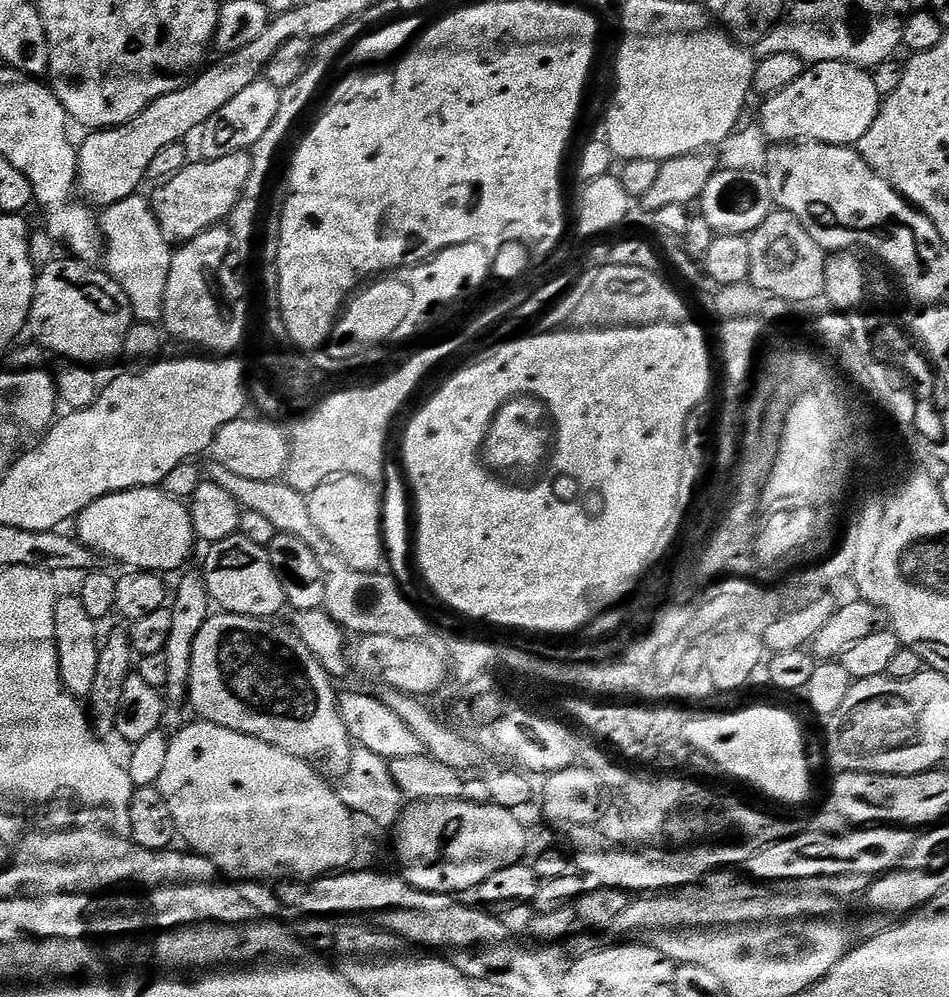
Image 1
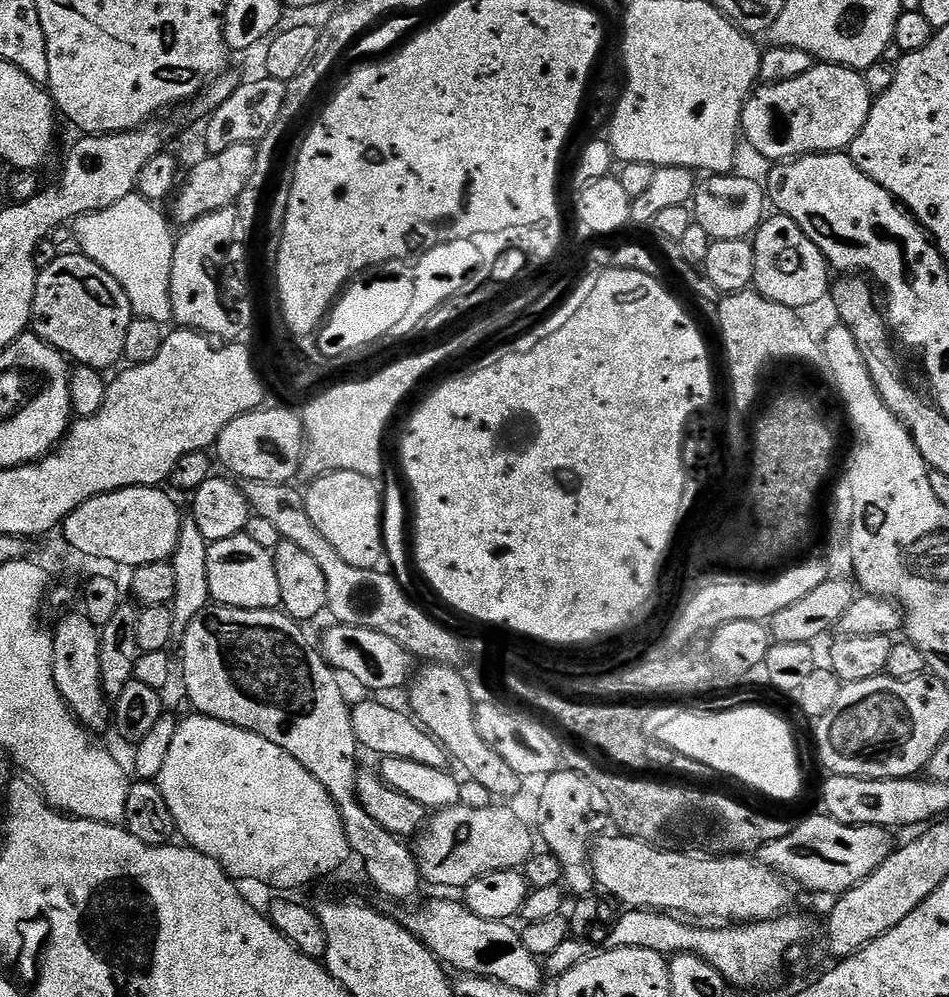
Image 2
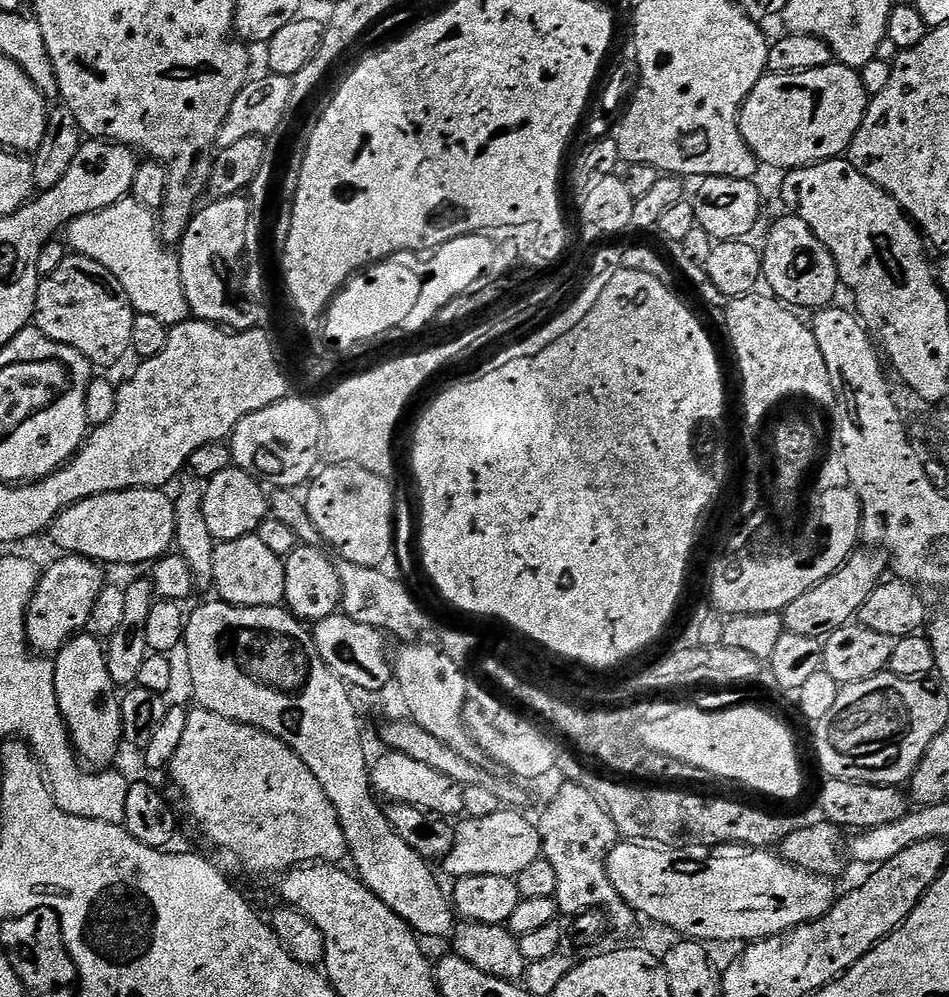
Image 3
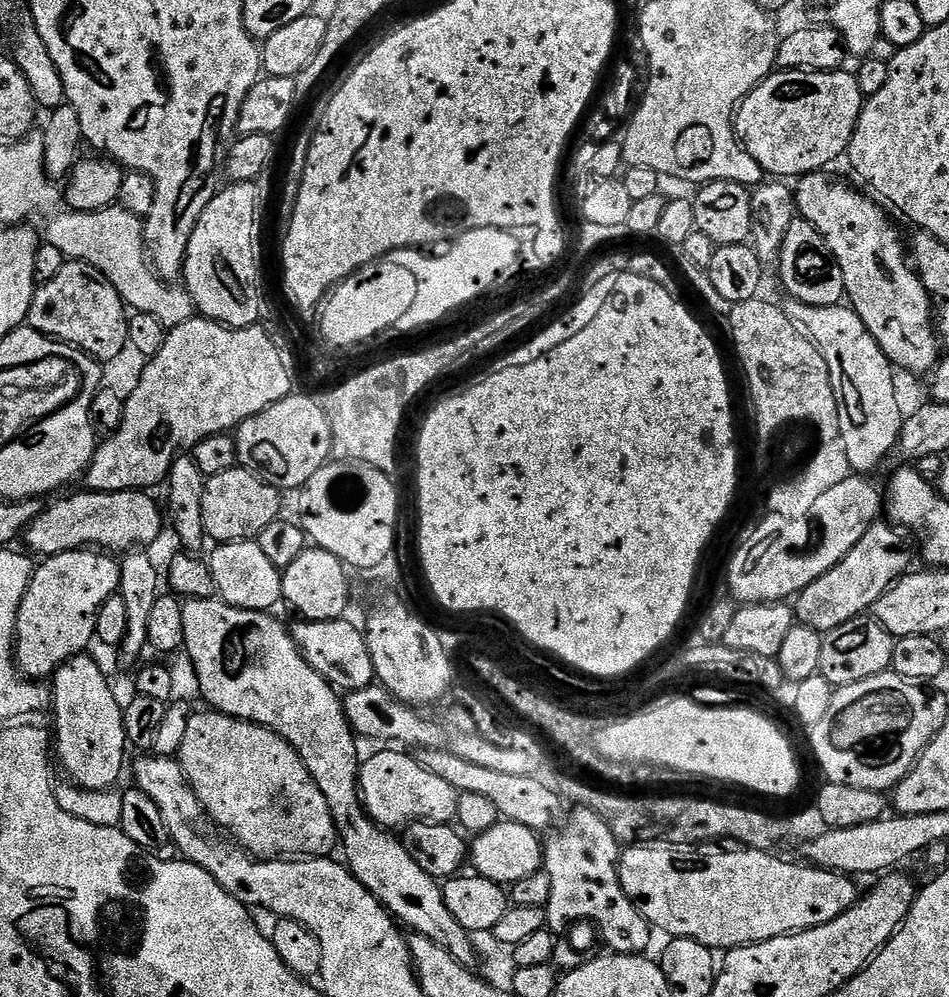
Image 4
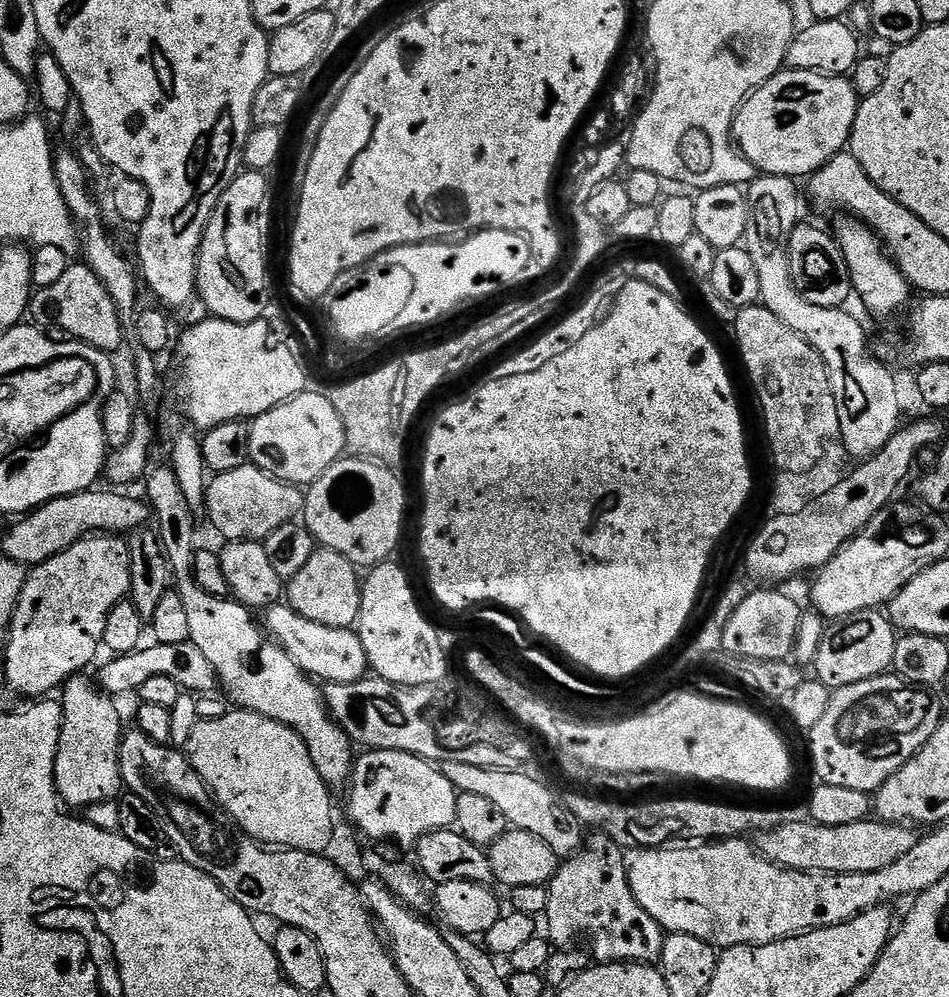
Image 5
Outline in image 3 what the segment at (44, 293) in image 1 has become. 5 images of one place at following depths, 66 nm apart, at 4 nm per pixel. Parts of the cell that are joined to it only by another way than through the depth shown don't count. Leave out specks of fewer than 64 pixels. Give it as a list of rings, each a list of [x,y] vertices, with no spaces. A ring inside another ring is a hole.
[[[68,254],[65,255],[62,266],[54,270],[54,274],[43,277],[40,281],[34,327],[42,334],[46,334],[46,338],[78,350],[82,358],[91,362],[93,369],[100,370],[114,367],[124,355],[132,352],[136,315],[138,314],[132,309],[126,290],[122,290],[118,278],[114,278],[114,274],[106,270],[106,266],[79,254]]]

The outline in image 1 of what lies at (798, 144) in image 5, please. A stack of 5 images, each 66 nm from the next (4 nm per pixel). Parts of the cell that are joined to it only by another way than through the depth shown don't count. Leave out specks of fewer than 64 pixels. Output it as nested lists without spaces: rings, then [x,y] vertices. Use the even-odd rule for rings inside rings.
[[[822,62],[805,67],[802,78],[767,97],[761,103],[760,116],[758,112],[758,125],[773,145],[811,142],[856,146],[862,134],[874,126],[881,103],[871,71],[846,62]]]

